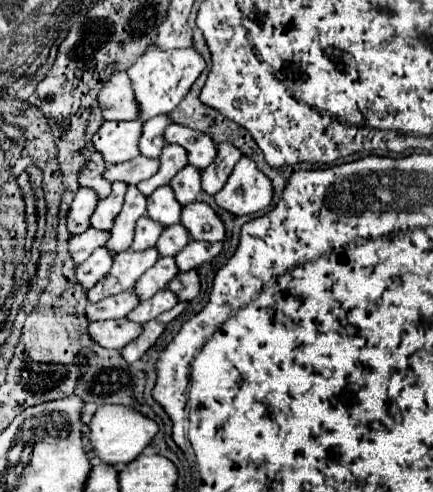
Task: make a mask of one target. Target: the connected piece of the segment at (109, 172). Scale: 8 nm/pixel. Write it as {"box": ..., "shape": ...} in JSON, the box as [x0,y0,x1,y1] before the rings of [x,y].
{"box":[104,156,160,184],"shape":[[[136,156],[128,162],[122,164],[110,164],[104,172],[104,178],[110,182],[122,180],[126,184],[138,184],[150,176],[156,174],[156,168],[160,168],[160,160],[158,158],[148,158],[148,156]]]}

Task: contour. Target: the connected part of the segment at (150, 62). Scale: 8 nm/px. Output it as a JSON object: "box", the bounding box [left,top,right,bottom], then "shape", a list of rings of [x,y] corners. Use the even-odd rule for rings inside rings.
{"box":[128,48,206,120],"shape":[[[148,48],[128,68],[128,76],[132,80],[136,100],[140,104],[140,120],[148,120],[158,114],[170,114],[172,108],[176,108],[180,100],[188,94],[190,86],[196,82],[196,78],[204,68],[206,68],[206,60],[194,48],[186,48],[186,50],[172,48],[172,52],[164,52],[162,48]]]}

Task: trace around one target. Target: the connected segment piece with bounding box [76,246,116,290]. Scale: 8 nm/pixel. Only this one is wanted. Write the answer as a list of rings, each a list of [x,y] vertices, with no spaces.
[[[98,248],[86,262],[82,262],[76,270],[76,276],[78,276],[78,282],[88,290],[92,288],[94,284],[98,284],[106,274],[108,274],[108,268],[112,266],[112,260],[114,260],[114,252],[108,252],[108,248]]]

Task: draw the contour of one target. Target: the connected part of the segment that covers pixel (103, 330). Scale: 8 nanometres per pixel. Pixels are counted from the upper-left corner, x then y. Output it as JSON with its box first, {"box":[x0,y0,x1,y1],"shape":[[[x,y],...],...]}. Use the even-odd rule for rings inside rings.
{"box":[88,318,142,350],"shape":[[[124,318],[124,320],[92,322],[88,326],[88,332],[90,332],[92,340],[98,342],[100,346],[120,350],[120,348],[124,348],[124,344],[130,344],[132,340],[136,340],[136,336],[140,336],[140,328],[142,328],[142,324],[136,324],[128,318]]]}

